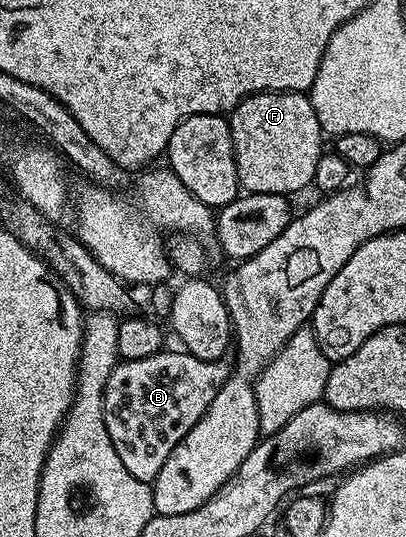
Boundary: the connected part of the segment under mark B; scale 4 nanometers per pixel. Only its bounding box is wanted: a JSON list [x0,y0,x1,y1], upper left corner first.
[103,353,231,485]

